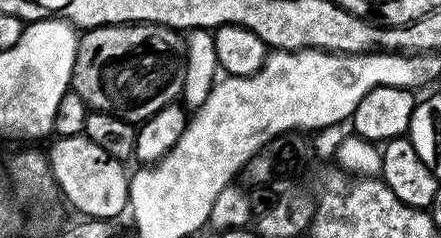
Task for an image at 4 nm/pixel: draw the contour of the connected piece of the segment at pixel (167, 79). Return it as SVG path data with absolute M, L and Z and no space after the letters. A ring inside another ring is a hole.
M134 24L130 28L130 34L132 54L106 54L91 41L81 41L84 54L92 54L96 62L74 67L71 89L93 111L105 110L108 114L125 118L120 119L125 123L134 121L133 123L139 124L162 108L173 105L183 95L188 43L181 31L158 24ZM151 38L164 38L164 62L158 55L152 54Z

